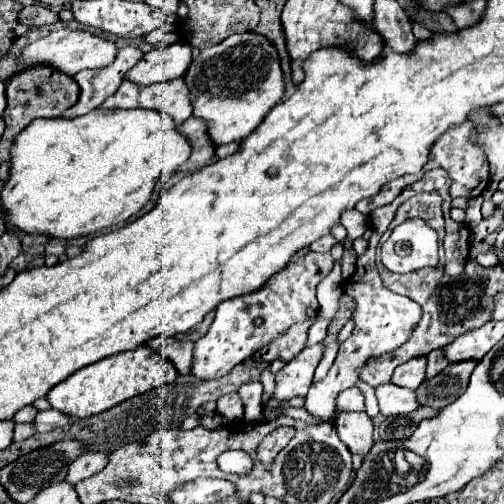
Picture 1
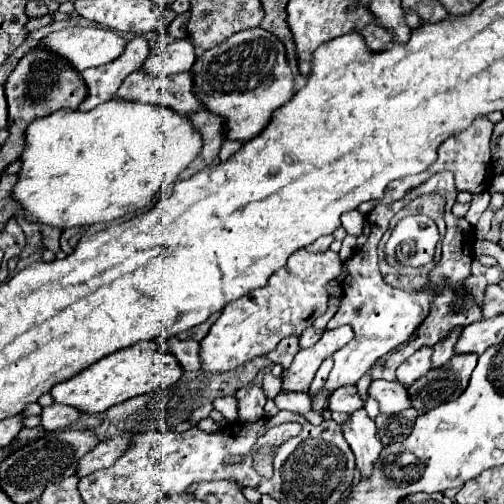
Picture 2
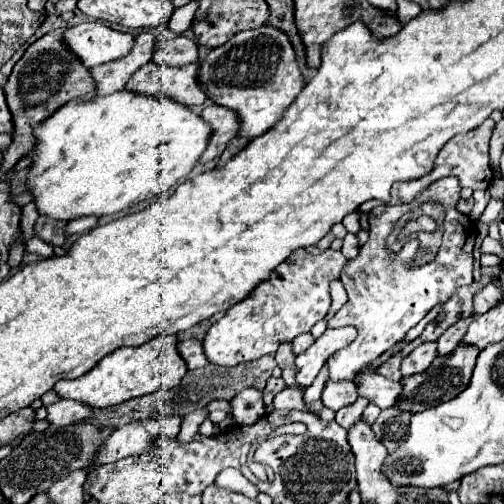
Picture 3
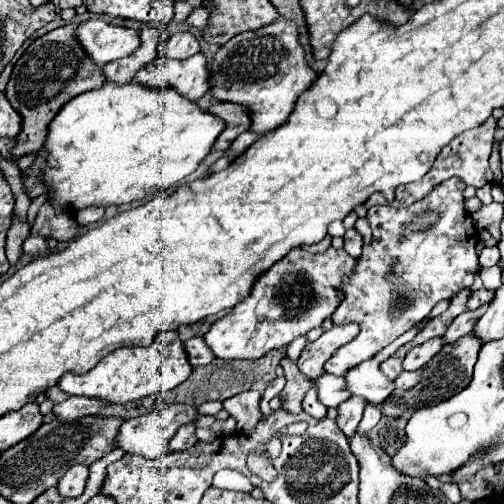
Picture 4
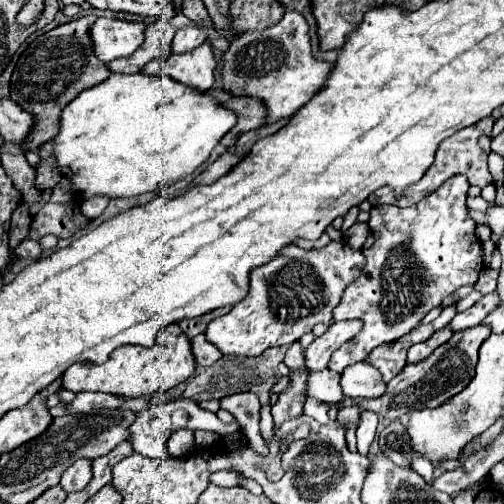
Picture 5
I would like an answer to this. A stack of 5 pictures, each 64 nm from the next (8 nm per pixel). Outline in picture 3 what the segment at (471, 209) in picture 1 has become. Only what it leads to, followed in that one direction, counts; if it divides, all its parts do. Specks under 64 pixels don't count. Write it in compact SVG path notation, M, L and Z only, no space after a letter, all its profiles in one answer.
M477 190L473 192L472 197L474 198L475 204L474 210L471 211L469 217L472 221L476 221L488 205L491 195L488 190Z

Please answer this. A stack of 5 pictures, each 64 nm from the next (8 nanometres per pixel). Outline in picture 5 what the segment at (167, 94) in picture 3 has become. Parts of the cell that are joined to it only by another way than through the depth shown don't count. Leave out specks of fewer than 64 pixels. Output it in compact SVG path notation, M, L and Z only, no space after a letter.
M202 44L186 56L166 56L152 60L142 68L142 74L172 78L188 88L206 92L214 84L214 70L216 60L212 48L208 44Z

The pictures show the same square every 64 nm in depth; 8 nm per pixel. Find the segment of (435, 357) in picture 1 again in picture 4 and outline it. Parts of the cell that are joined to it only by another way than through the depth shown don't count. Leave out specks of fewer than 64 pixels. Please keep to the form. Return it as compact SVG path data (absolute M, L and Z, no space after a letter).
M488 304L480 306L478 310L468 310L464 314L460 314L446 330L446 334L442 336L442 344L452 344L456 342L458 338L466 336L470 330L472 330L472 324L476 324L476 320L480 318L480 312L484 312L484 308L488 308Z

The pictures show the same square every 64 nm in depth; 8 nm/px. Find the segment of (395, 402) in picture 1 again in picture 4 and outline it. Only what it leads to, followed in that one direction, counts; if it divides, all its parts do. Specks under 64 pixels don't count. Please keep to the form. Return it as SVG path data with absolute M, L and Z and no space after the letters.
M427 317L420 321L417 326L398 337L394 342L382 349L372 360L366 360L362 364L358 364L356 368L352 368L352 372L348 372L348 376L344 376L348 380L348 390L354 396L364 398L370 404L384 404L388 400L388 396L394 392L394 382L390 382L382 372L380 372L380 362L386 360L388 356L393 355L401 346L411 341L420 328L428 324L430 319Z

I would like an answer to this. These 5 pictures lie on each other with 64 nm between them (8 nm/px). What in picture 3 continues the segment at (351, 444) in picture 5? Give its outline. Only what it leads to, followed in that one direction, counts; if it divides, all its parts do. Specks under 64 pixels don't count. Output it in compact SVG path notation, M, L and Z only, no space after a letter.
M360 396L354 406L348 406L348 408L342 408L342 410L336 412L336 422L338 422L342 428L348 430L348 428L362 416L362 412L364 412L366 406L368 406L368 400Z

